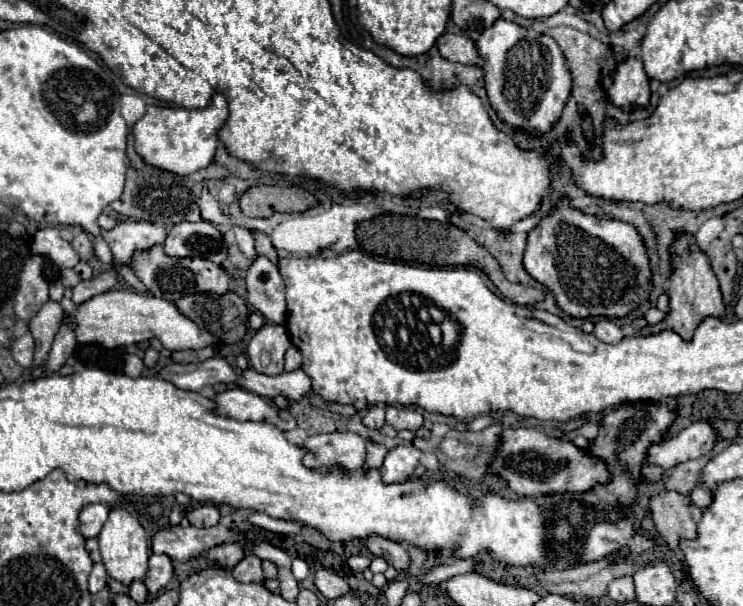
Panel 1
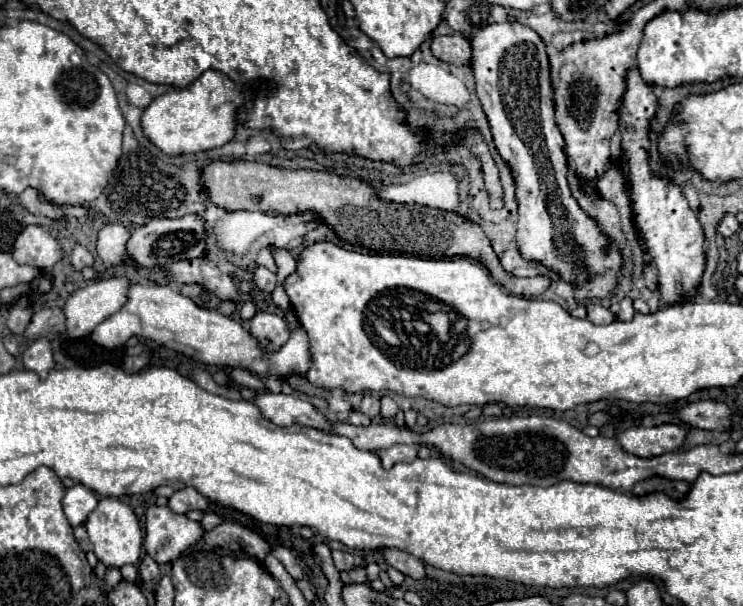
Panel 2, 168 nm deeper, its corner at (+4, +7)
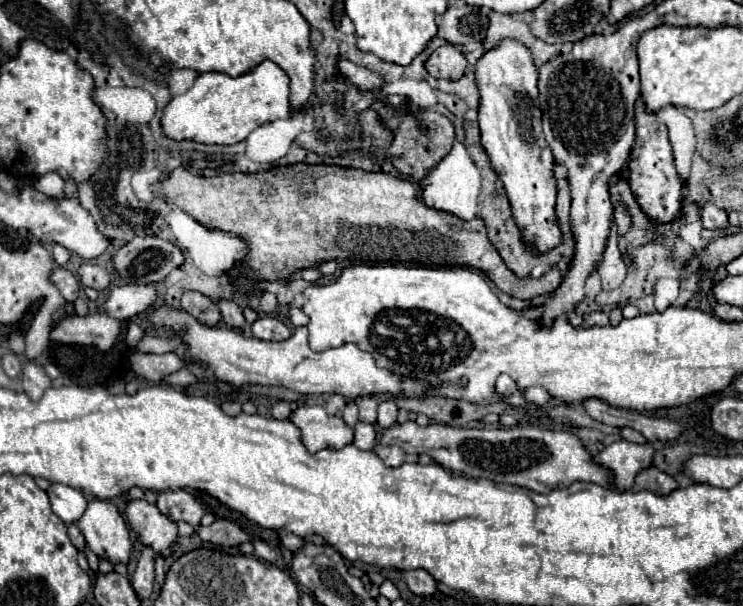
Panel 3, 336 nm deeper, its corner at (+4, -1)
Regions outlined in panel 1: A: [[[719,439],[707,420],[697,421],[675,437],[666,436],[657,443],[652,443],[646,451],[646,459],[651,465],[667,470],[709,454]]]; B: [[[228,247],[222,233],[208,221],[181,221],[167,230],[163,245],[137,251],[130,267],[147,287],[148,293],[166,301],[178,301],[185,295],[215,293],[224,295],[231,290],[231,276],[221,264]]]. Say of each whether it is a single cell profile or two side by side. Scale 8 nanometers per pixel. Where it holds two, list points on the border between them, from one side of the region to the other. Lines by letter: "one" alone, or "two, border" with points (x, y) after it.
A: one
B: two, border (163, 245), (162, 249), (170, 256), (180, 258), (199, 256), (220, 264)

